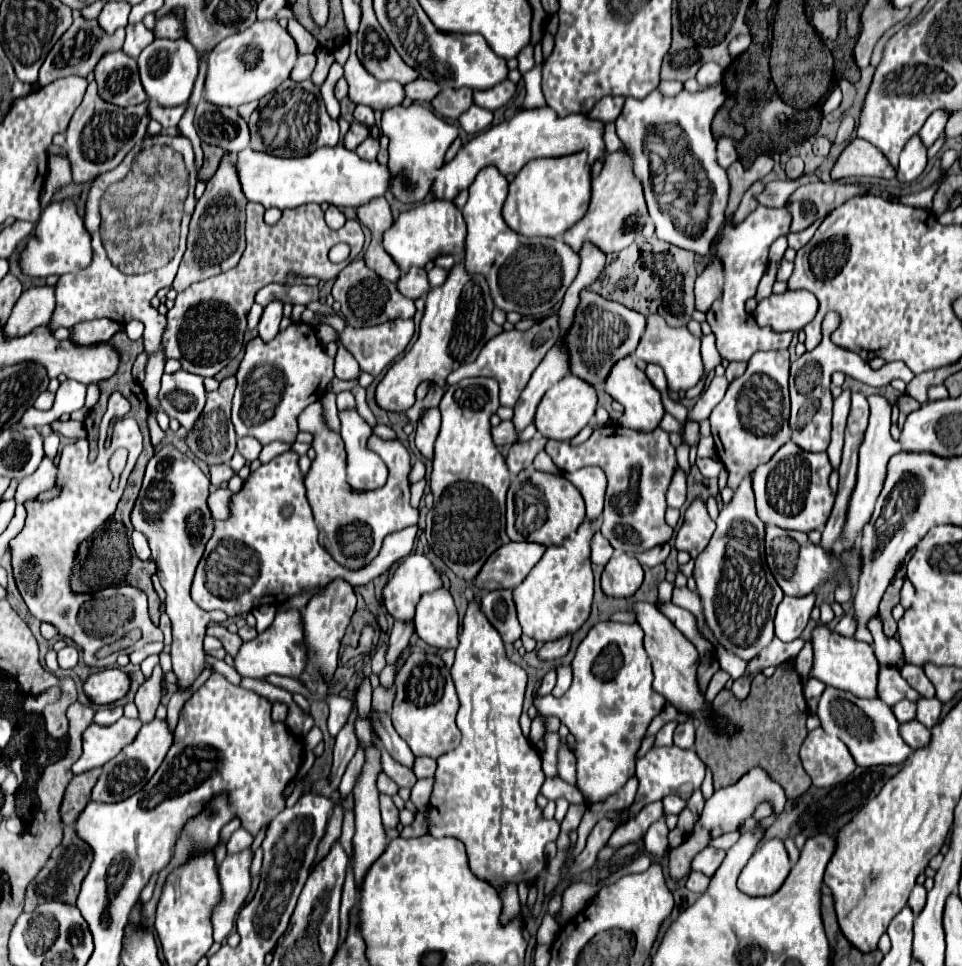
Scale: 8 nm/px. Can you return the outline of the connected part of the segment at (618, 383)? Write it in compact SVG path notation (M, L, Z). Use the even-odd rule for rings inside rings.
M622 358L620 362L616 362L616 366L612 368L604 390L618 400L624 406L624 414L618 420L620 426L636 430L636 432L652 432L654 428L658 428L664 412L662 412L662 400L660 400L660 392L648 382L646 374L642 370L636 368L636 364L632 362L632 358Z

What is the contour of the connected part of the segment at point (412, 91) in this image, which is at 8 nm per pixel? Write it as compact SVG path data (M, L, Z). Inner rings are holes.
M416 78L404 86L404 96L412 102L422 102L422 104L428 104L438 92L440 92L440 86L424 78Z

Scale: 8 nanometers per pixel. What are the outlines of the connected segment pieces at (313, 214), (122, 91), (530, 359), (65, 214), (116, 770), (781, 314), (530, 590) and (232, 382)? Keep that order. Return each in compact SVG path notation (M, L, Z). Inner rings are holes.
M316 204L284 210L282 218L274 226L268 226L262 216L264 206L246 206L246 250L232 270L192 284L176 296L174 308L166 314L168 326L162 342L166 360L176 358L184 370L198 376L216 376L242 350L246 314L250 312L254 296L260 288L270 282L284 282L290 274L300 274L300 278L316 276L324 282L336 278L338 272L348 266L356 254L360 254L364 244L358 220L346 220L340 230L330 230L324 222L320 206ZM340 242L350 246L350 256L344 262L334 264L328 260L328 250Z
M122 50L106 54L98 60L94 68L94 80L104 102L116 106L132 106L146 100L136 60L126 56Z
M552 314L548 318L544 318L542 322L534 324L530 330L526 332L518 332L518 330L510 330L510 332L500 332L498 336L494 336L478 354L478 358L468 364L468 366L460 366L456 368L446 382L448 384L456 384L462 378L468 376L490 376L496 378L499 384L500 404L512 408L518 402L520 392L524 390L524 386L528 384L532 372L536 370L536 366L540 364L540 360L546 356L546 352L556 346L556 342L562 338L562 330L558 324L558 314Z
M72 200L48 204L42 214L40 222L36 222L34 236L30 236L18 256L18 264L22 274L30 278L48 278L52 274L74 274L76 270L84 270L92 262L92 244L90 234L84 228L82 216L78 216L76 206Z
M154 718L150 724L144 724L140 728L138 736L134 738L134 742L128 744L118 756L114 756L112 760L108 760L102 766L102 774L100 774L100 778L96 782L96 786L92 788L90 800L96 800L96 802L120 802L120 800L136 794L138 790L142 790L144 784L154 776L154 772L162 764L162 760L164 760L170 746L172 746L172 732L168 732L166 720Z
M786 290L782 294L770 294L768 298L758 302L758 308L754 310L754 318L760 326L770 326L776 332L786 332L786 330L802 330L818 310L818 300L812 292L808 290Z
M584 520L576 536L562 546L546 548L540 562L530 570L528 578L514 588L514 602L518 622L526 636L536 642L550 642L568 632L578 630L590 614L594 596L594 578L590 568L590 540L594 534L594 522Z
M230 376L230 378L224 378L220 382L218 390L208 392L206 406L204 406L200 418L196 420L196 426L186 434L186 446L206 466L230 462L230 458L236 452L236 434L234 434L234 426L230 422L230 404L232 404L234 388L236 388L236 378Z

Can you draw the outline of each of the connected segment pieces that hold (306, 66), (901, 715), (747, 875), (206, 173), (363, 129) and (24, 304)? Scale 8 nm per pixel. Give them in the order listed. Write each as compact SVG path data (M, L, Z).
M300 54L298 60L296 60L296 66L292 68L290 78L296 80L296 82L308 80L312 70L314 70L314 66L316 66L316 56L314 54Z
M900 700L898 704L894 704L892 712L894 712L898 722L910 722L916 718L916 706L910 700Z
M780 838L766 840L738 876L738 890L748 896L770 896L790 872L790 858Z
M204 144L202 150L204 150L204 164L198 170L198 178L208 180L216 172L216 168L220 166L220 160L224 158L224 150L220 150L216 146L208 146L208 144Z
M354 120L352 126L350 126L350 130L348 130L348 134L346 134L346 138L344 138L344 146L348 150L356 150L356 146L362 144L368 136L370 136L370 128Z
M36 286L22 292L8 322L2 326L6 338L30 334L36 326L44 326L54 310L54 288Z

